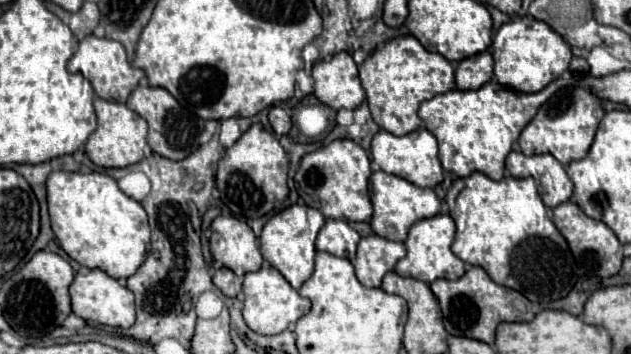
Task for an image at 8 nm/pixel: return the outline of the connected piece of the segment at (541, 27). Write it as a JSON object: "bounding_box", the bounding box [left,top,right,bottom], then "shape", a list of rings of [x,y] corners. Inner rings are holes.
{"bounding_box":[493,16,571,92],"shape":[[[521,16],[503,24],[493,38],[493,60],[495,60],[495,78],[499,84],[513,88],[517,92],[539,92],[549,82],[557,80],[571,62],[571,46],[551,30],[541,20],[531,16]]]}

